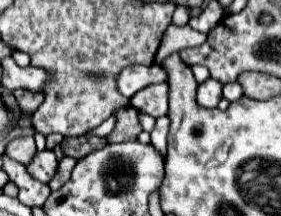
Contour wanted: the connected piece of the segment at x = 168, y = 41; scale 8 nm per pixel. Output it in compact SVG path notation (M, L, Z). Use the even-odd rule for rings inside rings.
M170 24L162 36L162 44L158 46L158 52L156 52L156 62L160 64L166 56L170 56L172 52L180 52L182 48L186 46L198 46L206 40L206 34L190 28L188 24L186 26L176 26L176 24Z

